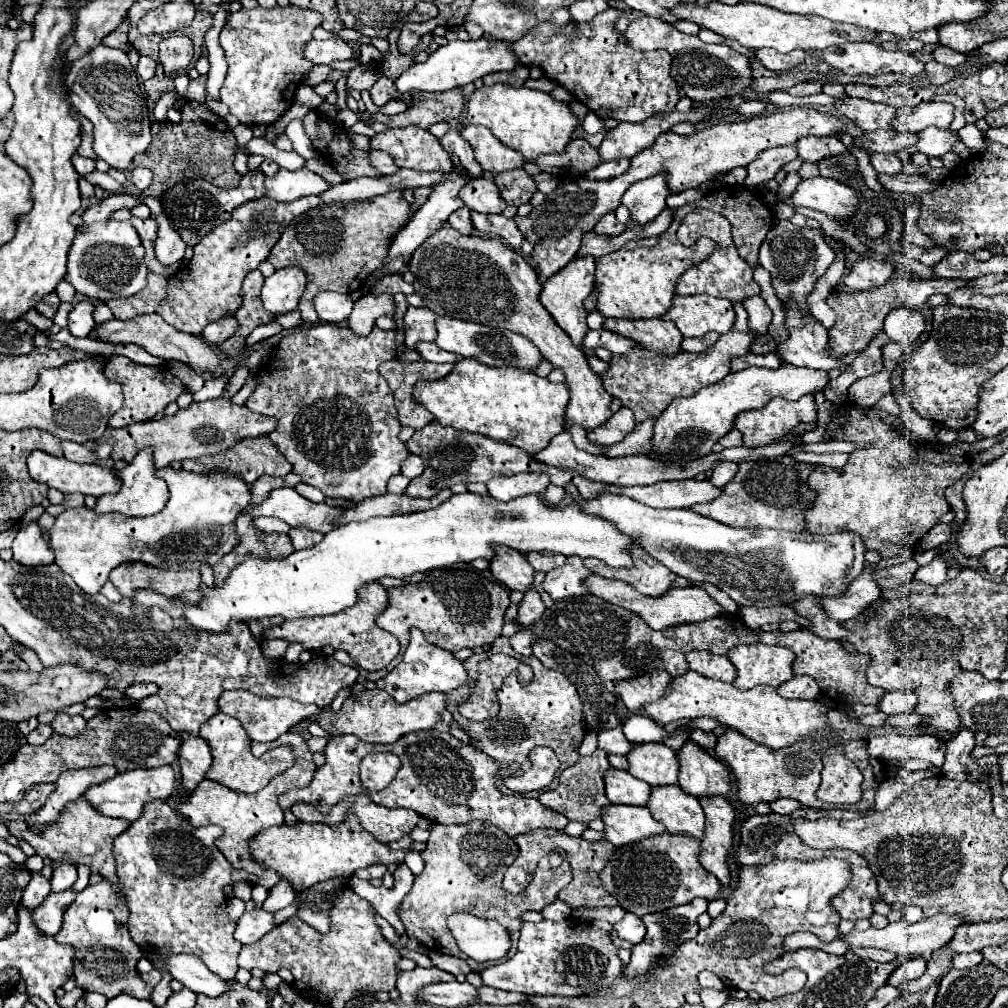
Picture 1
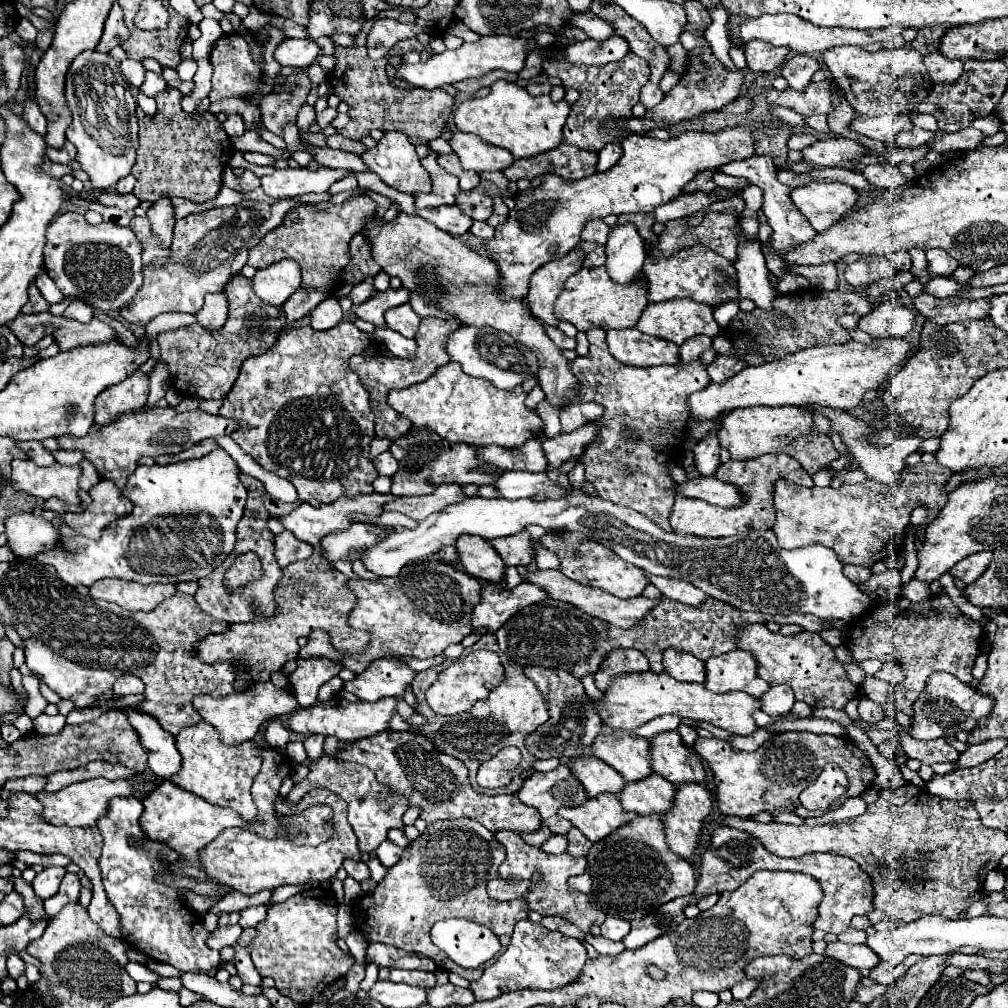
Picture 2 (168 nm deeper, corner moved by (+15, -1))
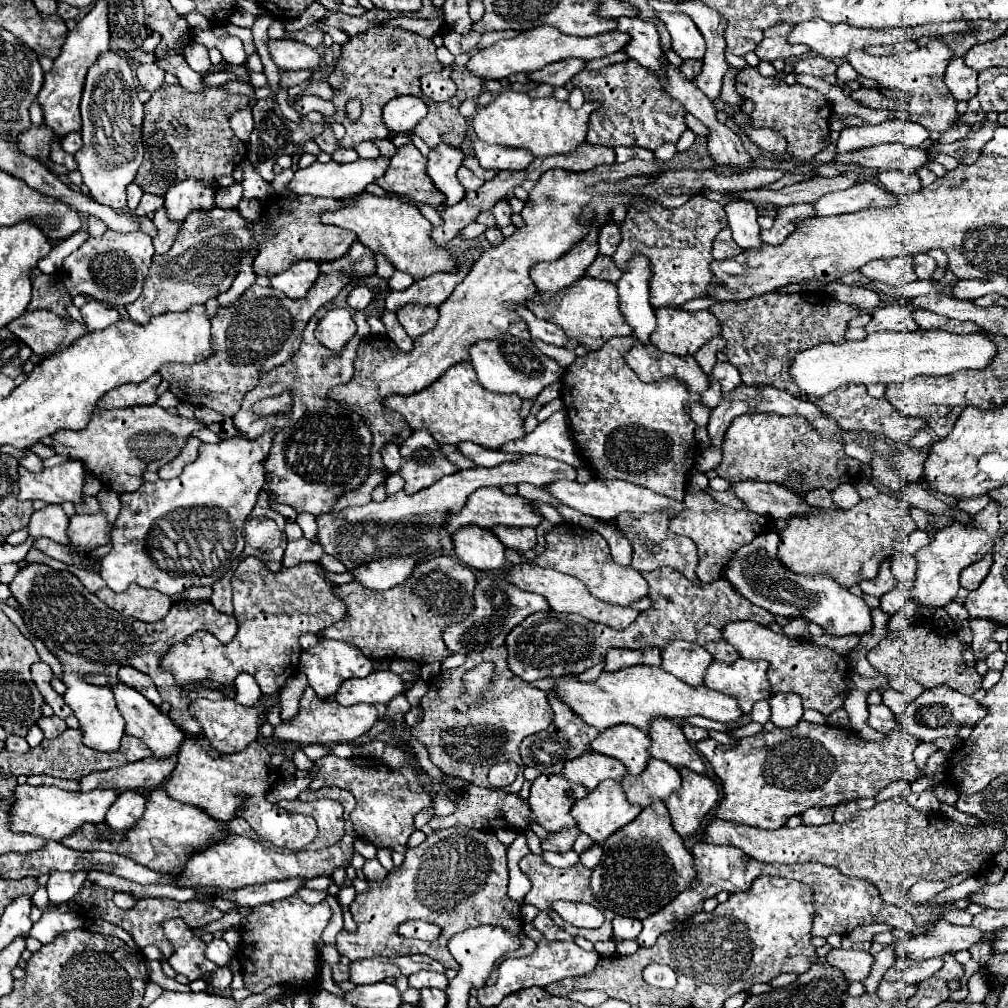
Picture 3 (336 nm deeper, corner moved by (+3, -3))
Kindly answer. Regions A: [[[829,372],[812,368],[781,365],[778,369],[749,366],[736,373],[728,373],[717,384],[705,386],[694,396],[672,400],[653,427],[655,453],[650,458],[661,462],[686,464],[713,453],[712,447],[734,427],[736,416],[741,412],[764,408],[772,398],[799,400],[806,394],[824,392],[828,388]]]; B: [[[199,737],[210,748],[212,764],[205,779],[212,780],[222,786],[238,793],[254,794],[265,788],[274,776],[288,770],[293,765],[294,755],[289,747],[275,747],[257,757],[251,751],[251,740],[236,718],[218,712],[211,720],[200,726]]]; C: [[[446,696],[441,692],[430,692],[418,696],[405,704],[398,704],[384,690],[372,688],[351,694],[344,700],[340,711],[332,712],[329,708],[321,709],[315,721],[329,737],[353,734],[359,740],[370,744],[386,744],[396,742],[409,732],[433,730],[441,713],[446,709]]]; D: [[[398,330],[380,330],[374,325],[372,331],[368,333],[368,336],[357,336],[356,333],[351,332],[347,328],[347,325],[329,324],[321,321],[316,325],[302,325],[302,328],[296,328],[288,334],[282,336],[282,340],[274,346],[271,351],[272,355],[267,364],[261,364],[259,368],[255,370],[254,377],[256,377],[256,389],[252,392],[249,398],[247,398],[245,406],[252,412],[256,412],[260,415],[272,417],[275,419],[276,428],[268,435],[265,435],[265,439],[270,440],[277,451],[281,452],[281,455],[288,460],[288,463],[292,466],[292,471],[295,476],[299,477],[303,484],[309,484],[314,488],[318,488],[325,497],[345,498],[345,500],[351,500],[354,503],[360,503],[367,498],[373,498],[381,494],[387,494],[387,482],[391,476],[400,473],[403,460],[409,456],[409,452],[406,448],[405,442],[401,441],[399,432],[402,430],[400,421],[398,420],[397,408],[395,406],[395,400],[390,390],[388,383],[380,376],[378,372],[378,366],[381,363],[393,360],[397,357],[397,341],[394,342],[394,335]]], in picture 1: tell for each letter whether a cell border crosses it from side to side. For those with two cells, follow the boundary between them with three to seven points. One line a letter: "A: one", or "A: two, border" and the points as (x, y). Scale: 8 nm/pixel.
A: one
B: one
C: one
D: one

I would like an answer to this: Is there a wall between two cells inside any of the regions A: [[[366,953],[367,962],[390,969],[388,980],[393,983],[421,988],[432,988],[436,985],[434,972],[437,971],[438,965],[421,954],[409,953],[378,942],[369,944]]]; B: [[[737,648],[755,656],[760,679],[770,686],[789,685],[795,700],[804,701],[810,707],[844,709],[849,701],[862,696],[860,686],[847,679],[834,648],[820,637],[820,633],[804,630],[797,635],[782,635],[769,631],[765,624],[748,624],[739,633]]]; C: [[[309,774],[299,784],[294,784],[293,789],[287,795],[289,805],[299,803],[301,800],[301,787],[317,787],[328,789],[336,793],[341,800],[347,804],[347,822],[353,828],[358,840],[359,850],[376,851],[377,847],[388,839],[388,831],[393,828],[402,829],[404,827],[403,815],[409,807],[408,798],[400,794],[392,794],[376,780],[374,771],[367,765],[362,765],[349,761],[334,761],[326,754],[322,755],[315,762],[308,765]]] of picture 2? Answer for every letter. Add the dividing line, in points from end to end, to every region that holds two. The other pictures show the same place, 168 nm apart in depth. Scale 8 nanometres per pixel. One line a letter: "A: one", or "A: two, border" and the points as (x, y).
A: two, border (390, 970), (395, 967), (433, 972)
B: one
C: one

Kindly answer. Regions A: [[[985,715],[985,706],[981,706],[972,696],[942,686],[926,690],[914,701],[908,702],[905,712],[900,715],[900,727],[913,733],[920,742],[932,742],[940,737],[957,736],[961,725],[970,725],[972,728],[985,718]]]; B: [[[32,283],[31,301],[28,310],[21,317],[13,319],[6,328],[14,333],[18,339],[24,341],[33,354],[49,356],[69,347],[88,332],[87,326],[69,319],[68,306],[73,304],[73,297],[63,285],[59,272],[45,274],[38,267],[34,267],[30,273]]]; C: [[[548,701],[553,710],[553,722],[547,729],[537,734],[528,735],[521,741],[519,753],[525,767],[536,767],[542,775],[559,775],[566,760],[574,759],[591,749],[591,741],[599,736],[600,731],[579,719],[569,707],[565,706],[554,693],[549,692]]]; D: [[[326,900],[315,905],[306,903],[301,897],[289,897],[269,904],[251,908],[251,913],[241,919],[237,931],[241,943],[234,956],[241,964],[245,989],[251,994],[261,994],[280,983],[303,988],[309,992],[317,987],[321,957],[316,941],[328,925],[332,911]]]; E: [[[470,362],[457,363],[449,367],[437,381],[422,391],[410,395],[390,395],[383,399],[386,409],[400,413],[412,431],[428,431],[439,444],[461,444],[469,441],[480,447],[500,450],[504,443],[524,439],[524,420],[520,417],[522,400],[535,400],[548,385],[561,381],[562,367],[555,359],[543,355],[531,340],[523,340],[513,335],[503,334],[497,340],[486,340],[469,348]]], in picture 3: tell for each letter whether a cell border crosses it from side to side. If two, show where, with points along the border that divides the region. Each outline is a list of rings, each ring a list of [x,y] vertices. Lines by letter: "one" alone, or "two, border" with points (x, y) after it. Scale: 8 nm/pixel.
A: one
B: two, border (27, 310), (45, 309), (68, 319)
C: one
D: one
E: two, border (470, 362), (477, 380), (485, 388), (494, 392), (512, 392), (521, 400)

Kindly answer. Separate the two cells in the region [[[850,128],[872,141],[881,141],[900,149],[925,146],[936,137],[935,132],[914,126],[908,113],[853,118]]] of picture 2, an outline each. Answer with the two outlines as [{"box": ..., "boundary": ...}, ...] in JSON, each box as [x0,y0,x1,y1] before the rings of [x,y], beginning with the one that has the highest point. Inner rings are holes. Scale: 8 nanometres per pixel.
[{"box":[851,114,914,146],"boundary":[[[888,114],[876,117],[858,117],[851,121],[854,132],[867,136],[870,140],[881,141],[889,146],[895,145],[900,133],[910,131],[914,127],[911,114]]]},{"box":[894,126,936,149],"boundary":[[[914,126],[910,131],[900,133],[894,147],[907,149],[925,146],[925,143],[933,140],[933,137],[936,137],[935,132],[926,131],[925,129],[921,129],[921,127]]]}]

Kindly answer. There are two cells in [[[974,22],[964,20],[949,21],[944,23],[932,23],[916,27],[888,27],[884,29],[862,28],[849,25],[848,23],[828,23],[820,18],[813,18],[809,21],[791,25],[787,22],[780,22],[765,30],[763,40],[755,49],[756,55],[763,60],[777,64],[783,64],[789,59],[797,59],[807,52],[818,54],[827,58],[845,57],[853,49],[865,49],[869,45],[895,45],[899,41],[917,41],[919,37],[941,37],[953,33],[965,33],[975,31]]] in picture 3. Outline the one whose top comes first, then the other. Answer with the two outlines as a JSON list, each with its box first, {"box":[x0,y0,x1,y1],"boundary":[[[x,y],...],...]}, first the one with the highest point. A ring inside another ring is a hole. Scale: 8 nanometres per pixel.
[{"box":[788,18,975,60],"boundary":[[[813,18],[794,25],[790,30],[788,42],[790,44],[802,44],[810,48],[811,53],[827,58],[827,60],[835,59],[835,57],[845,57],[853,49],[865,49],[869,45],[895,45],[899,41],[917,41],[919,37],[941,37],[953,33],[965,33],[967,31],[975,31],[974,22],[966,22],[964,20],[949,21],[944,23],[932,23],[916,27],[888,27],[884,29],[862,28],[849,25],[848,23],[828,23],[820,18]]]},{"box":[755,22,811,64],"boundary":[[[780,22],[773,27],[769,27],[765,30],[763,40],[755,49],[756,55],[763,60],[773,62],[777,64],[777,59],[780,59],[779,63],[783,64],[789,59],[797,59],[805,55],[807,52],[811,52],[810,48],[802,44],[790,44],[788,42],[788,35],[790,30],[793,30],[794,25],[787,22]]]}]

